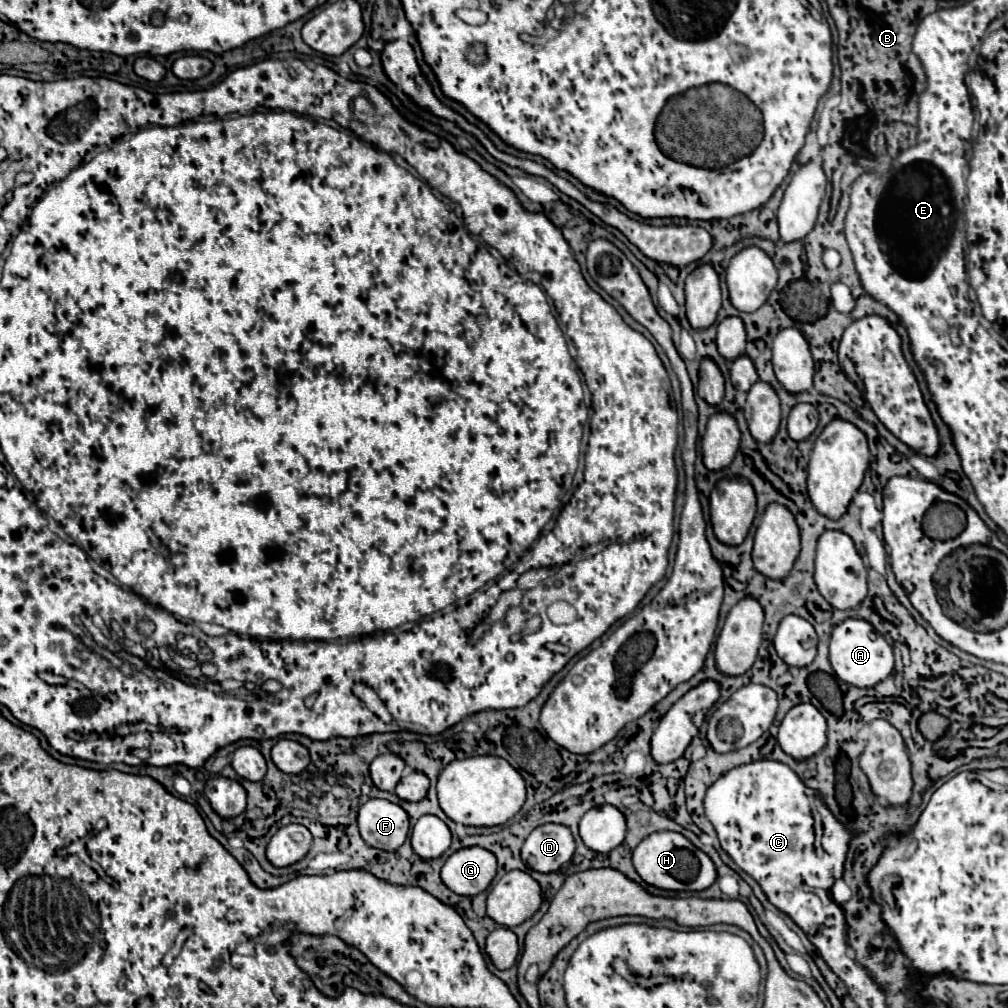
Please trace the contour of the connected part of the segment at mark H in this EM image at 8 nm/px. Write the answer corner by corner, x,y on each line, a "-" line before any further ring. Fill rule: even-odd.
660,831
646,837
634,849
632,863
644,883
666,891
704,891
718,877
710,857
700,849
696,849
684,835
672,833
672,831

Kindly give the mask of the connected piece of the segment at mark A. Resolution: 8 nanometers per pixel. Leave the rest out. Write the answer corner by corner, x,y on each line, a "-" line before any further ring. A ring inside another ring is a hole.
846,619
834,627
834,633
830,639
830,665
840,681
860,689
870,689
892,675
894,651
886,643
886,639
874,631
874,627
868,621

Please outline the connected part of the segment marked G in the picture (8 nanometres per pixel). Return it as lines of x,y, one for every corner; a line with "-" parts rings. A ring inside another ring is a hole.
482,847
452,853
442,867
442,883
456,895
474,897
482,893
496,875
496,857

